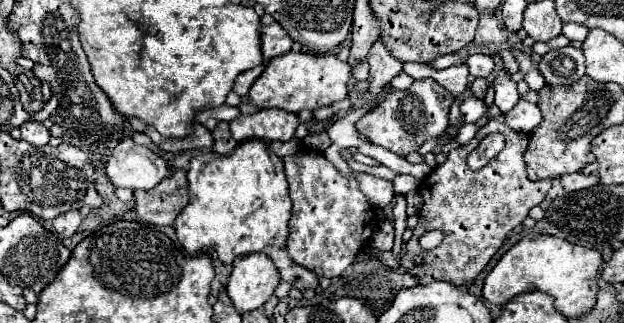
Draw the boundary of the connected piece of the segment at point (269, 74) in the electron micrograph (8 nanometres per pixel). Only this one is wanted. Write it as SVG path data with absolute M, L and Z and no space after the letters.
M289 51L281 57L275 57L267 63L261 77L253 83L249 91L249 101L259 107L279 107L291 113L303 109L319 109L347 97L347 81L351 79L349 63L341 61L337 55L311 55L303 51Z

